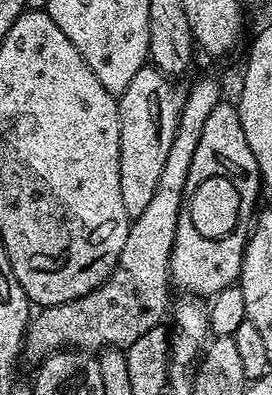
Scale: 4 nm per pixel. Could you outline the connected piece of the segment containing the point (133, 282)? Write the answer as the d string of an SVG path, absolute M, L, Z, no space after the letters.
M200 79L193 85L189 93L187 91L180 109L178 129L174 133L174 141L170 141L170 153L166 153L166 165L162 165L162 177L158 177L158 185L154 189L154 197L150 197L146 209L135 219L131 226L129 226L128 232L126 233L126 245L122 245L122 253L118 253L118 261L114 265L114 269L109 273L108 278L90 293L86 293L74 301L66 301L62 305L39 308L39 310L31 316L28 332L24 334L24 348L22 350L22 355L25 360L28 358L29 361L32 362L32 365L36 365L43 361L49 353L61 349L75 349L77 351L87 351L89 353L99 353L105 349L125 349L128 348L132 342L136 341L138 337L141 337L142 333L147 333L150 329L154 329L155 326L161 325L163 320L162 317L164 315L165 318L166 312L170 307L170 298L168 299L168 291L170 292L170 276L168 270L170 269L170 257L172 256L172 250L174 249L174 241L176 240L176 229L178 227L178 217L180 216L180 203L184 199L186 177L190 173L190 161L194 161L194 149L198 149L198 141L202 137L202 129L206 126L206 117L210 117L210 113L214 113L214 105L218 105L220 102L222 102L220 83L216 79Z

